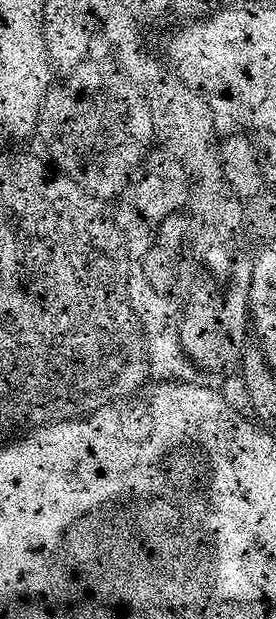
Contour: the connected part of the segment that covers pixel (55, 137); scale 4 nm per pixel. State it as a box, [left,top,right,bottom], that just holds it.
[36,57,154,201]

